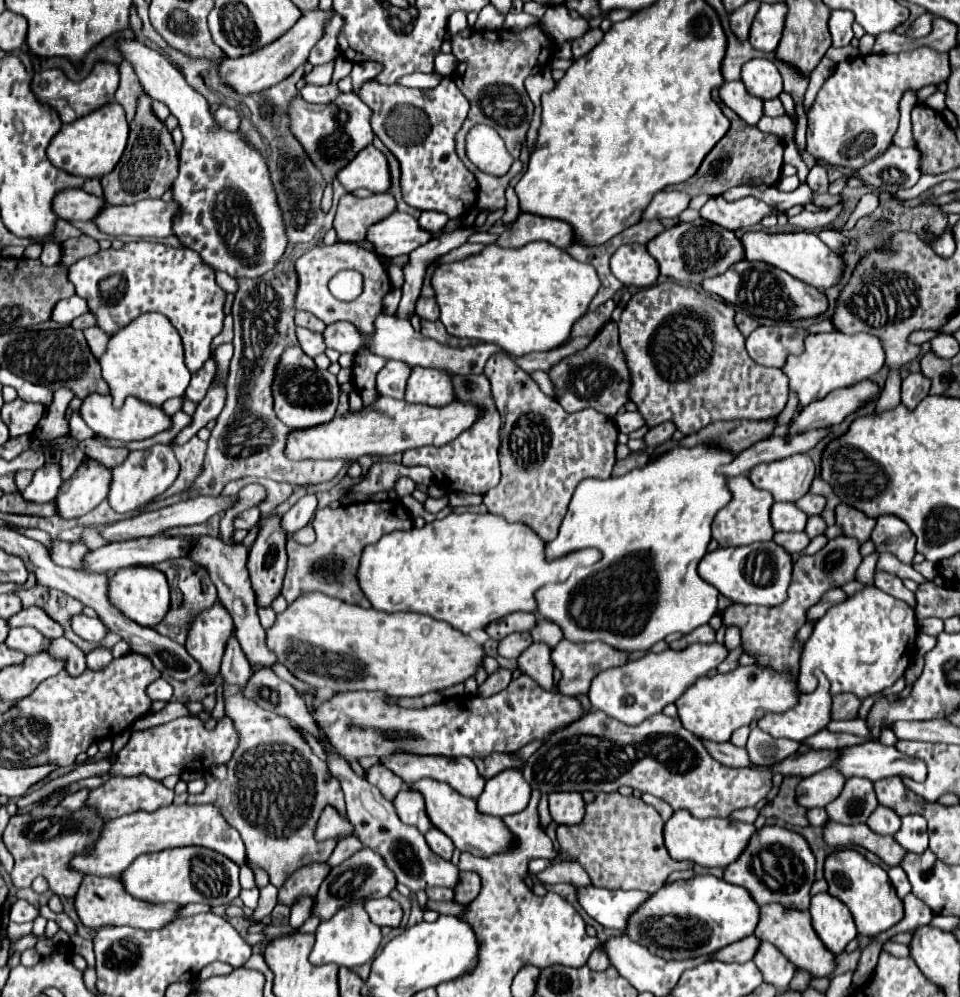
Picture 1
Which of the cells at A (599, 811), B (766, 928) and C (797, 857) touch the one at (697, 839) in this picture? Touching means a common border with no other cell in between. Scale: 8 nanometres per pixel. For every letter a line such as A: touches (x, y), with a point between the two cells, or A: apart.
A: touches (667, 848)
B: apart
C: touches (743, 850)

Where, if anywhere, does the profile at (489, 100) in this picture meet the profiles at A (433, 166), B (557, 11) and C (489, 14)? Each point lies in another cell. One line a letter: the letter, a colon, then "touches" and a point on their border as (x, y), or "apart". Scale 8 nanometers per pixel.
A: touches (464, 95)
B: touches (547, 35)
C: touches (488, 29)

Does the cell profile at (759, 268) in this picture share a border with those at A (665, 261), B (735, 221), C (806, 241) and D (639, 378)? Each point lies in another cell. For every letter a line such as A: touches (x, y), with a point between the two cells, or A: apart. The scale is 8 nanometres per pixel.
A: touches (722, 272)
B: apart
C: touches (785, 272)
D: touches (717, 297)

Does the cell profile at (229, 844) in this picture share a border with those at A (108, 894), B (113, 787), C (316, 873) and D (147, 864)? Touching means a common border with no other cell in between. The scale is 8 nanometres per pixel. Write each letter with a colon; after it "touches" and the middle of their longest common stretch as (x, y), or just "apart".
A: touches (101, 875)
B: touches (139, 810)
C: apart
D: touches (184, 846)

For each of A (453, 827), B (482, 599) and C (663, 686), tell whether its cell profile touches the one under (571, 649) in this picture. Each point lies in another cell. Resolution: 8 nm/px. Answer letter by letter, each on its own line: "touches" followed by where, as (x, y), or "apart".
A: apart
B: apart
C: touches (604, 670)

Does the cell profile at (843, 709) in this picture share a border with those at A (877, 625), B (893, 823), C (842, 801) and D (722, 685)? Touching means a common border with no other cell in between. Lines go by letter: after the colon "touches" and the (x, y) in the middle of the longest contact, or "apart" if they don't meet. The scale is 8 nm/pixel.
A: touches (850, 693)
B: apart
C: apart
D: apart

